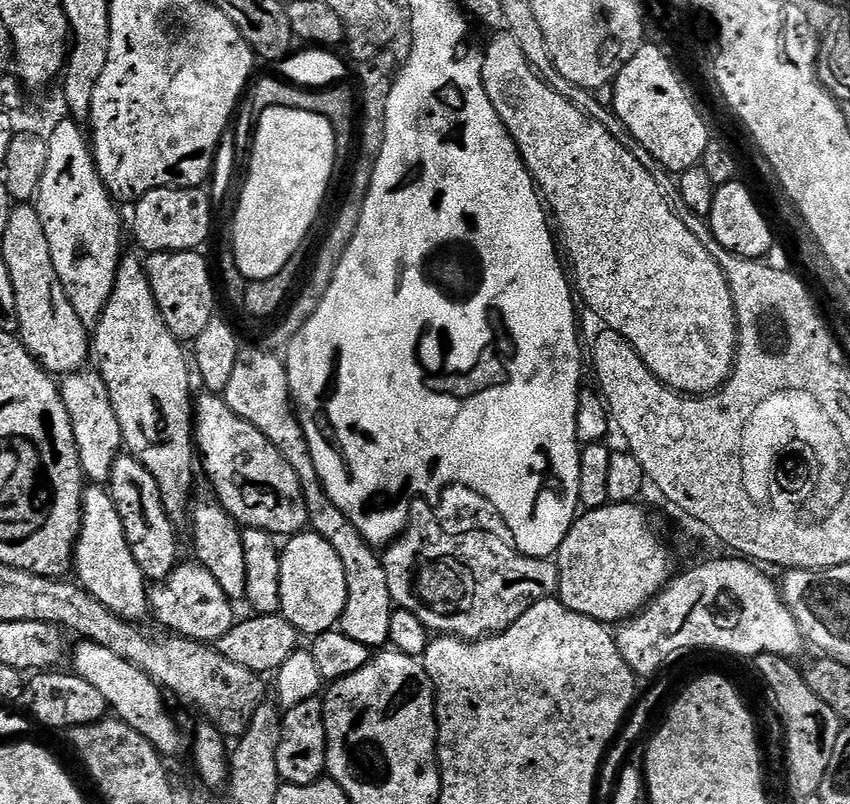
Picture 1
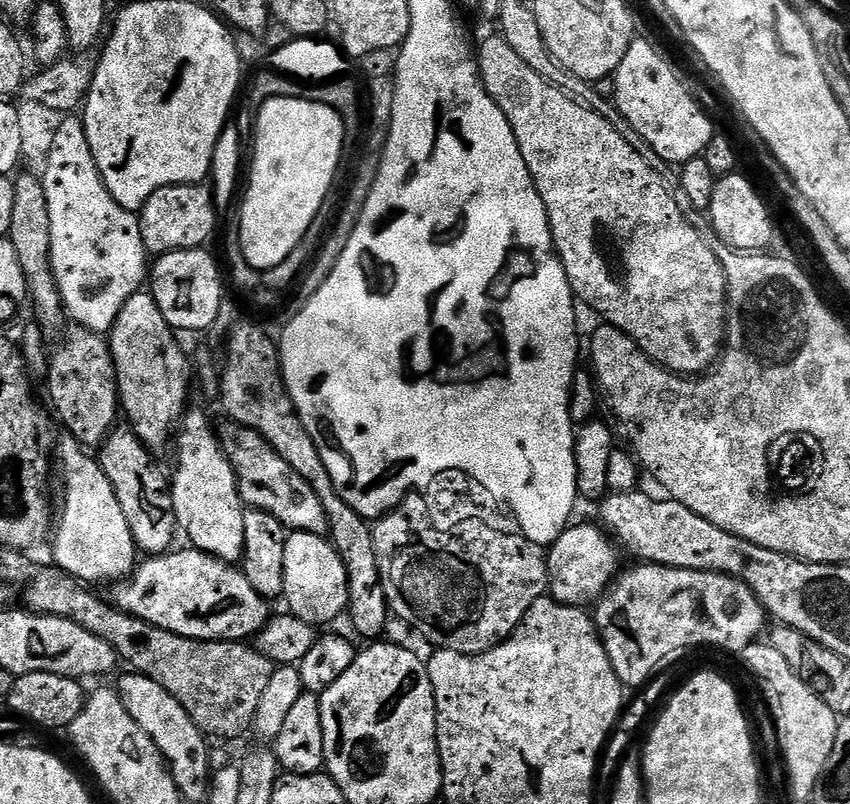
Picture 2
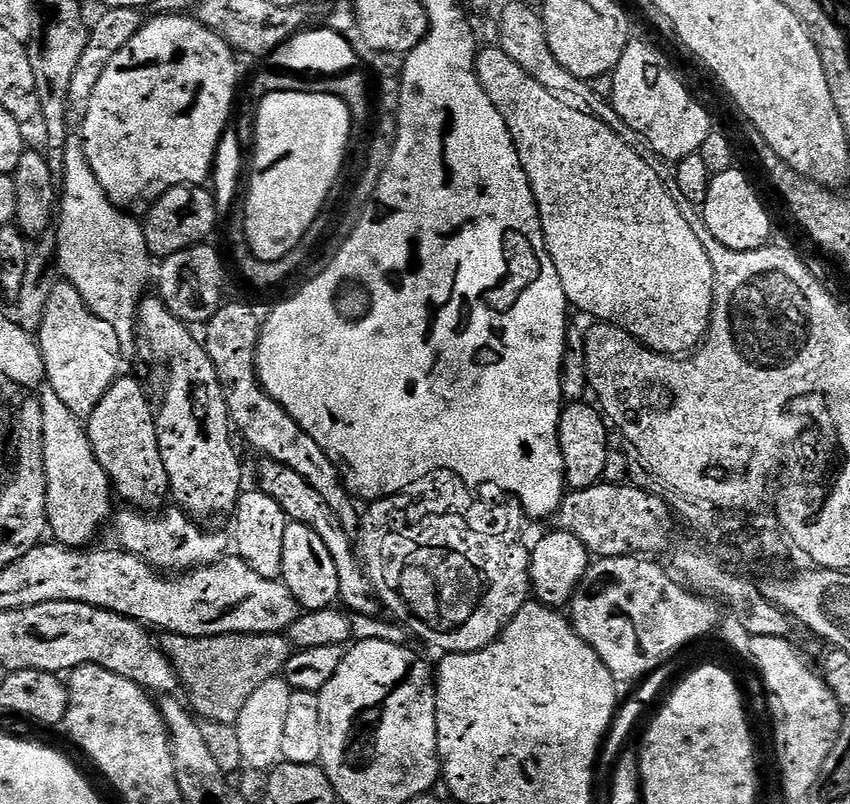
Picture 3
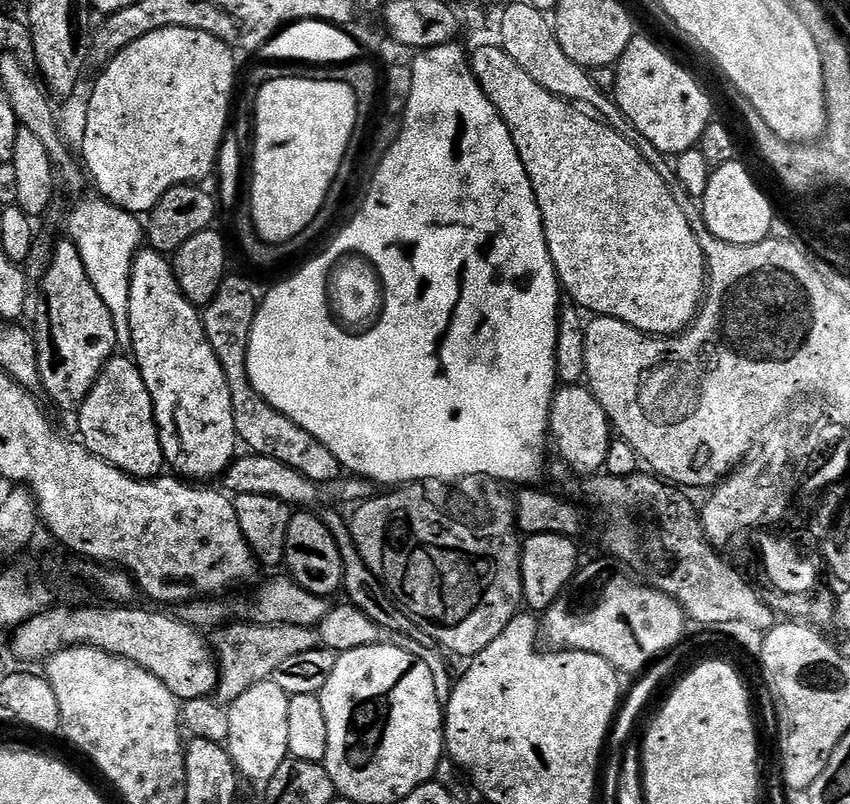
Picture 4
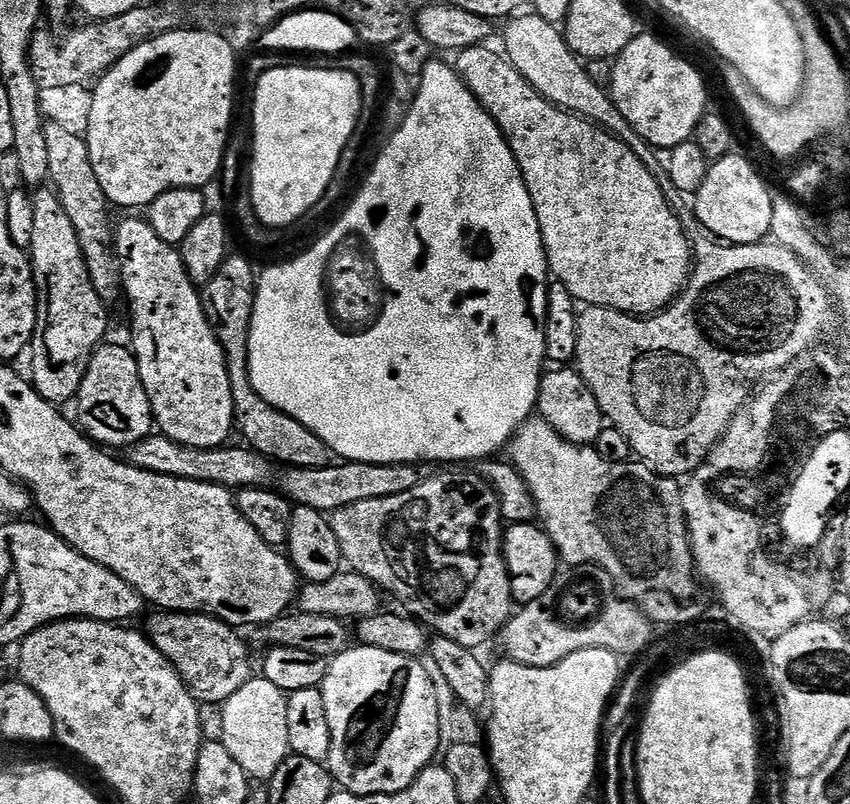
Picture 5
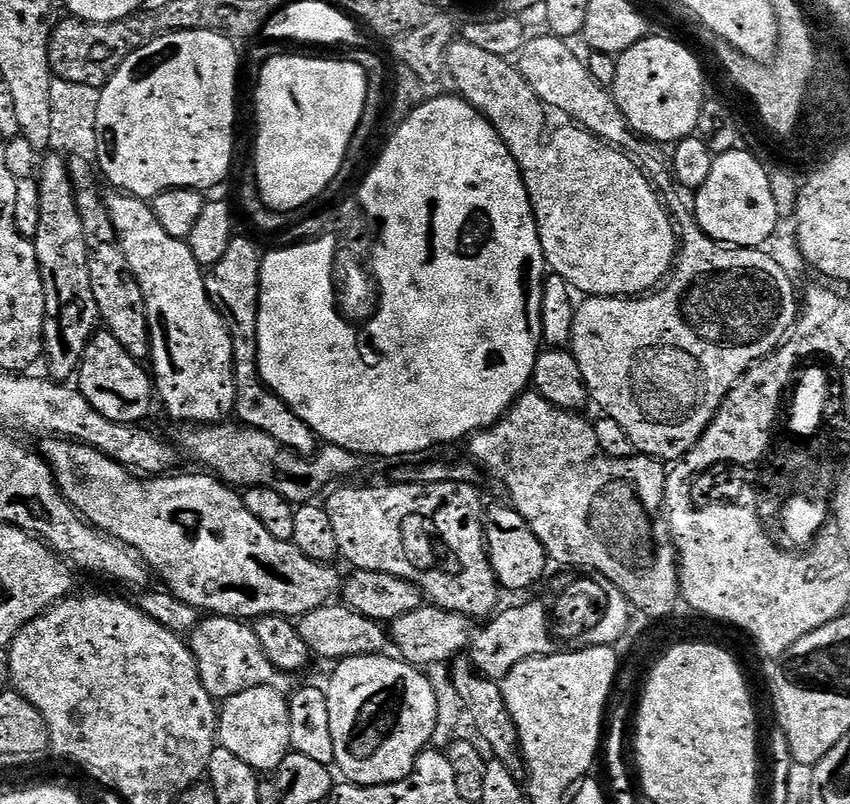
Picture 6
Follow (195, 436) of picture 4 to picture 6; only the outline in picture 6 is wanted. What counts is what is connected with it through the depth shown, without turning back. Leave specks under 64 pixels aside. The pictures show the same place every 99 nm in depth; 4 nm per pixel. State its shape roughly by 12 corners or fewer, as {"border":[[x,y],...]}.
{"border":[[106,203],[142,290],[150,375],[184,426],[236,407],[232,347],[187,240]]}

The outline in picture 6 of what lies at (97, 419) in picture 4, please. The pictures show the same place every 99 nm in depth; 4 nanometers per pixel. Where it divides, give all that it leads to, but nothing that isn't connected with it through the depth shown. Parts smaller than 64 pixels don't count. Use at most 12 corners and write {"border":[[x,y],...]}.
{"border":[[97,331],[78,387],[102,418],[139,425],[154,381],[149,369]]}

